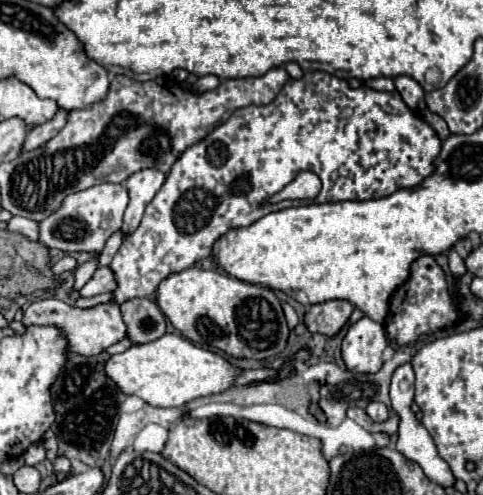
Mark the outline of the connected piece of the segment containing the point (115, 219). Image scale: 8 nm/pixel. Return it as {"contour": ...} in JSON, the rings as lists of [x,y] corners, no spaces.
{"contour":[[[103,182],[91,186],[89,190],[81,190],[77,194],[69,194],[61,206],[49,214],[49,218],[39,222],[39,240],[47,248],[59,248],[63,252],[93,252],[99,254],[107,242],[107,238],[121,228],[123,212],[127,208],[129,196],[123,184]]]}

